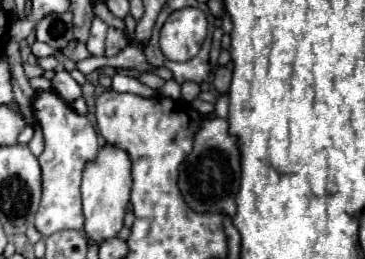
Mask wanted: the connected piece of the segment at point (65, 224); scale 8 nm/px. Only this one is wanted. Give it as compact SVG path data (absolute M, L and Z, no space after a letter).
M53 89L37 91L37 97L33 101L33 117L41 125L43 139L45 139L45 149L39 155L39 165L41 165L41 175L43 175L43 197L41 205L35 215L35 227L43 237L61 231L61 229L83 229L83 213L81 213L81 177L87 167L87 163L95 161L99 153L99 141L93 125L89 123L87 117L77 115L65 103L59 93Z

